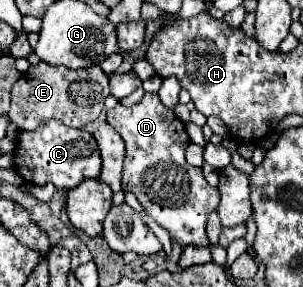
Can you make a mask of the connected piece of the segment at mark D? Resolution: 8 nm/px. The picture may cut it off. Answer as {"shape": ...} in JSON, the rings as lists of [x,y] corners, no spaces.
{"shape":[[[146,92],[144,98],[134,106],[118,104],[114,110],[108,110],[106,124],[110,124],[126,144],[122,190],[132,192],[148,216],[168,230],[170,238],[180,246],[210,246],[206,222],[208,214],[216,210],[220,194],[204,180],[202,168],[190,166],[184,158],[190,142],[184,122],[160,102],[158,94]]]}

